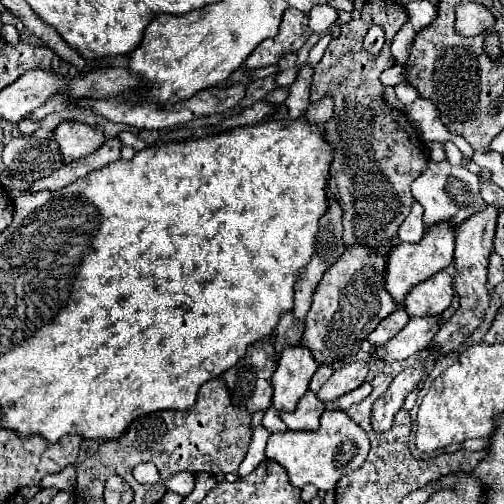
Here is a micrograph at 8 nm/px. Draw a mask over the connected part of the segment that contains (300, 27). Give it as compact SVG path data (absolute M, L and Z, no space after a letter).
M287 8L283 12L279 34L275 38L263 40L263 44L257 46L257 50L249 54L249 58L245 60L245 66L247 68L273 66L283 56L287 56L291 52L297 52L307 42L307 38L311 36L307 20L309 20L307 14L303 14L295 8Z

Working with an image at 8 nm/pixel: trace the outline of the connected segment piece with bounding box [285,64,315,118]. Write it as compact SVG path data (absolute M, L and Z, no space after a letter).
M305 64L299 74L297 80L289 86L289 96L285 100L285 106L289 108L289 118L303 118L303 112L309 104L309 86L311 86L311 78L313 78L313 66Z

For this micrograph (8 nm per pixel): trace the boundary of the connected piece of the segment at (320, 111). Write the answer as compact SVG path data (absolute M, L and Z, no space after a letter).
M325 96L315 106L309 104L309 108L307 108L307 122L323 124L323 122L327 122L331 118L331 114L333 114L333 98Z

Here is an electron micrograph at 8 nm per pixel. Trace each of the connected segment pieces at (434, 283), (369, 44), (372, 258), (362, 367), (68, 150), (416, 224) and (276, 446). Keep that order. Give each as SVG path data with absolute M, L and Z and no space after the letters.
M443 270L417 284L405 300L405 310L413 318L439 316L453 302L453 278Z
M373 26L365 36L365 50L371 54L379 54L385 46L385 34L379 26Z
M353 246L323 274L311 310L305 318L305 332L301 346L309 348L315 362L335 364L349 362L361 350L361 342L377 328L377 324L397 310L393 298L385 290L385 256L389 250L371 252L365 246Z
M351 362L345 364L341 370L337 370L331 380L327 384L321 386L321 390L317 392L317 398L321 402L333 402L337 398L341 398L343 394L355 390L357 386L361 386L365 382L369 366L365 362Z
M61 122L55 130L55 142L59 144L61 156L71 162L95 152L105 142L105 136L99 126L89 126L81 122Z
M415 202L413 208L411 208L411 214L405 218L405 222L401 224L399 228L399 240L401 242L409 242L409 244L415 244L423 238L425 234L425 228L423 228L423 208Z
M325 410L321 416L321 426L315 432L283 432L271 434L267 440L267 458L279 462L287 474L289 482L295 488L303 488L305 484L315 484L321 490L335 490L337 480L345 476L345 472L357 470L369 452L367 434L343 412L343 410Z

